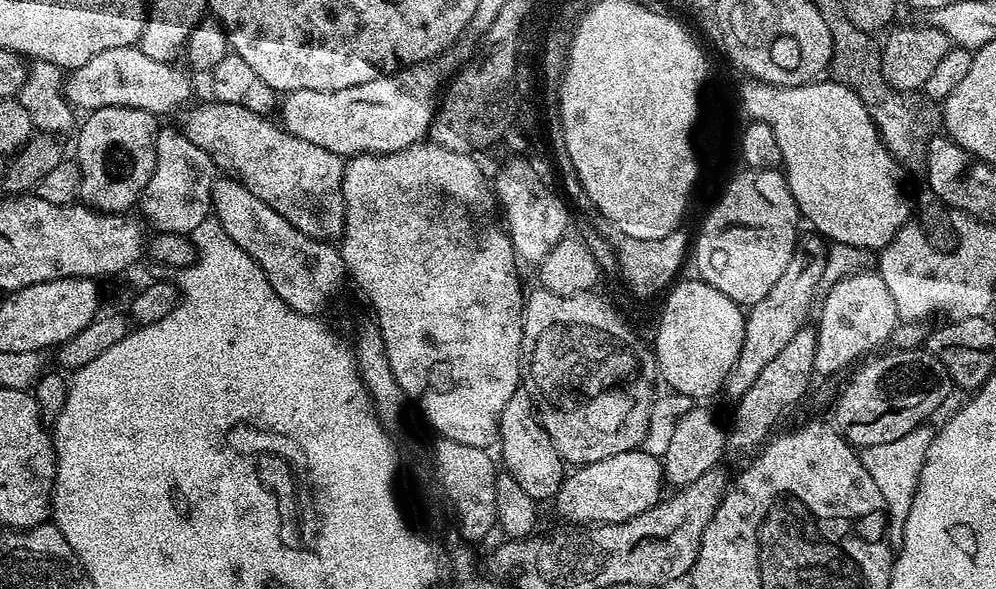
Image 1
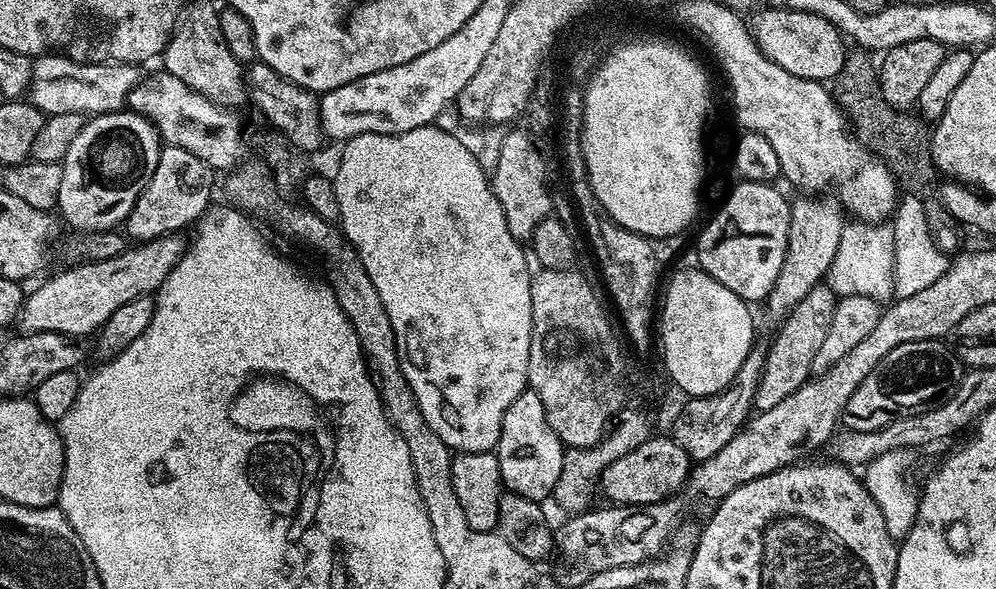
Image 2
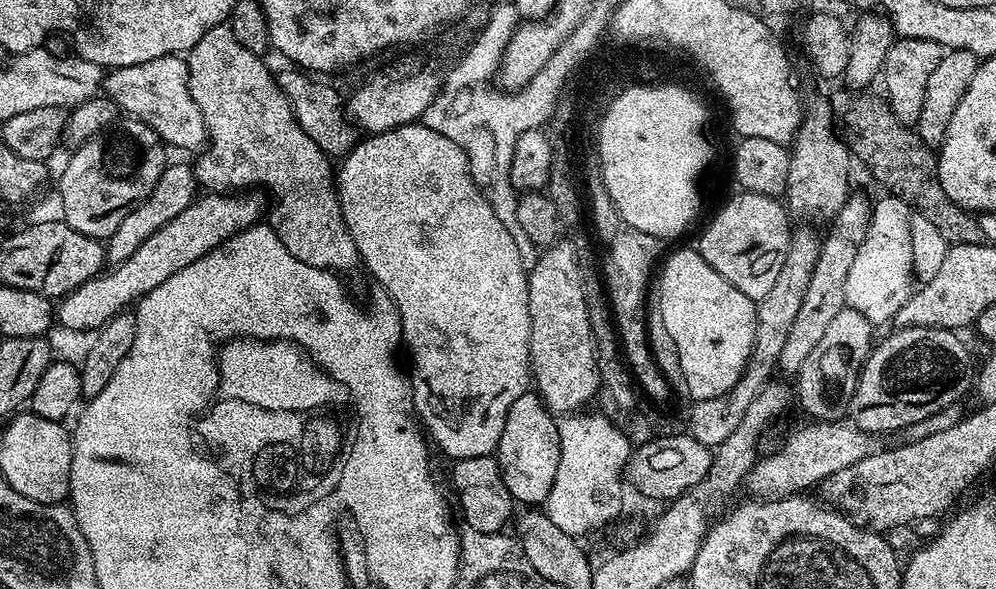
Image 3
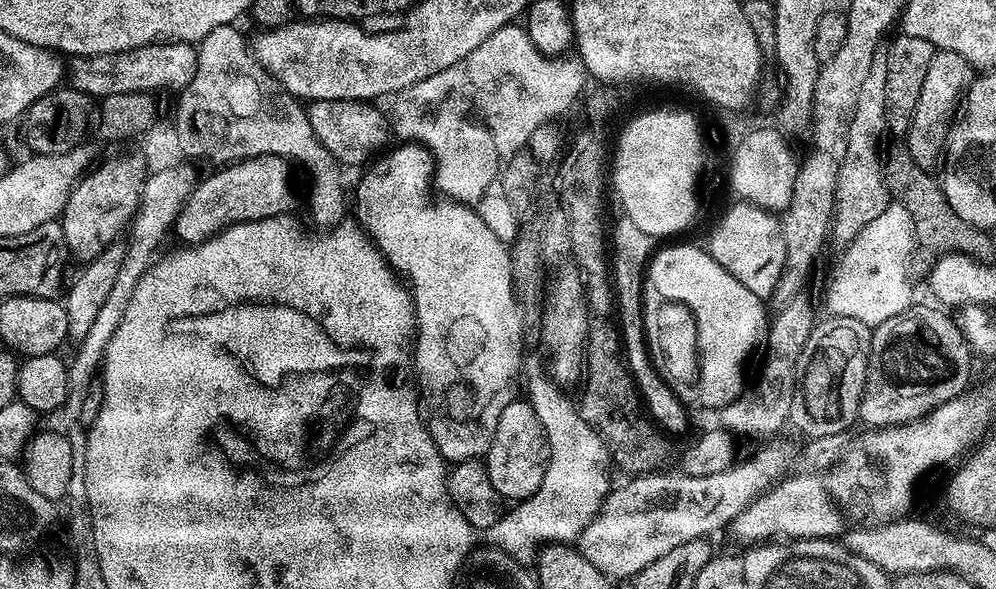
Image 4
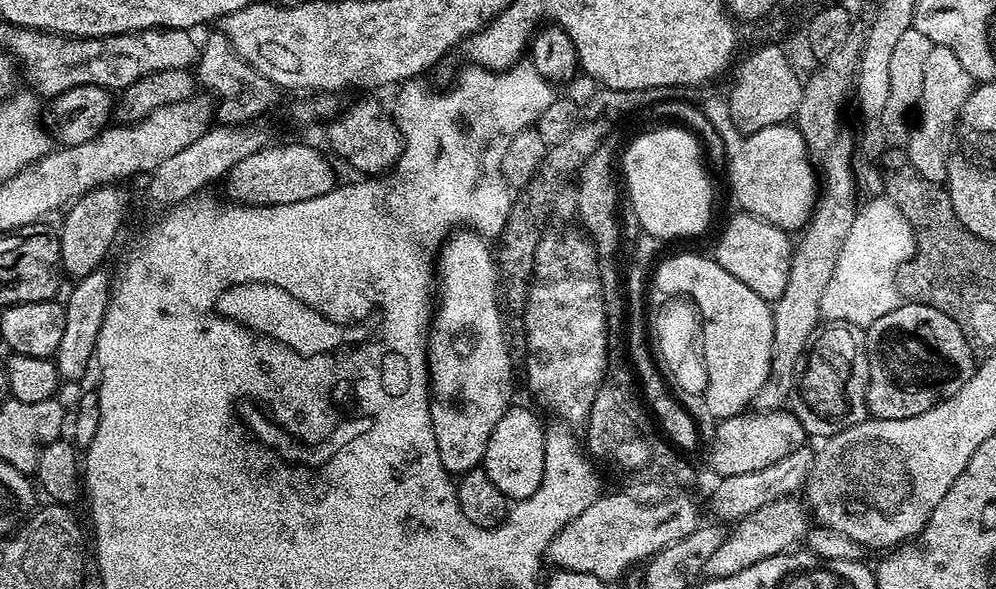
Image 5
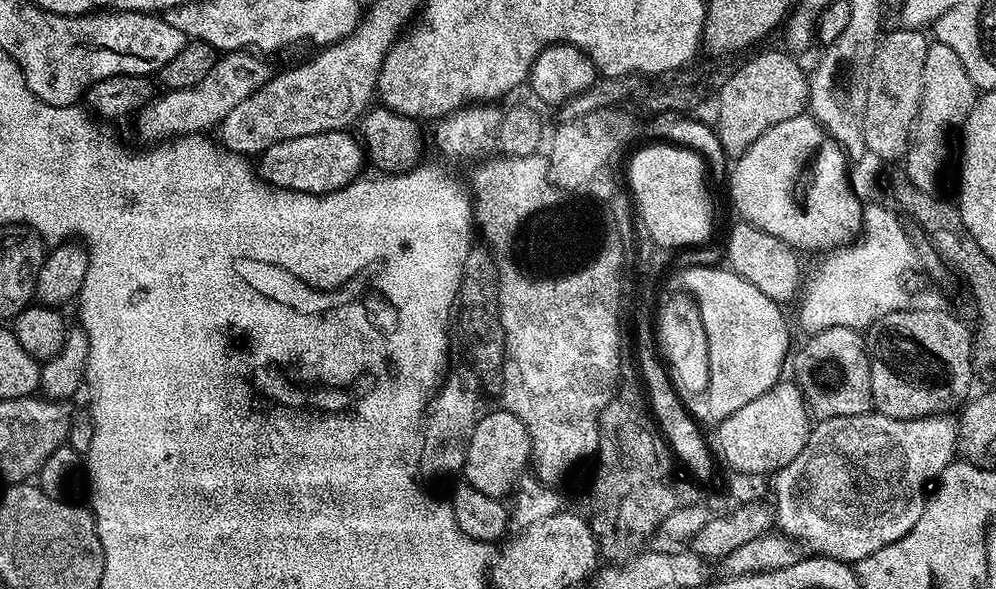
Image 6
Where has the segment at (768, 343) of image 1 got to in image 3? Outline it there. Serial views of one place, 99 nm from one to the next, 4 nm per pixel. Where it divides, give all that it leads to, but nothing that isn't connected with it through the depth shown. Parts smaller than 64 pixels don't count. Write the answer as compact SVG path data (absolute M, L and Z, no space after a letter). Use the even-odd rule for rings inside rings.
M816 100L806 108L806 115L790 145L788 157L788 187L786 207L793 217L801 216L801 221L831 221L848 201L848 175L852 172L852 156L848 148L836 137L832 129L832 108L824 100Z

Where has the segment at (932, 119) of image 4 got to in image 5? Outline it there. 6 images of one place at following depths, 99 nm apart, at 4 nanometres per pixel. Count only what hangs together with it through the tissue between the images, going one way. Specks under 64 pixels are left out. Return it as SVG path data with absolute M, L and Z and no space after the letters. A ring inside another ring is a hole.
M933 46L926 58L922 77L922 94L914 109L914 119L908 130L906 151L914 170L929 182L943 185L948 179L948 159L956 142L960 112L970 98L974 81L961 60L946 46Z

